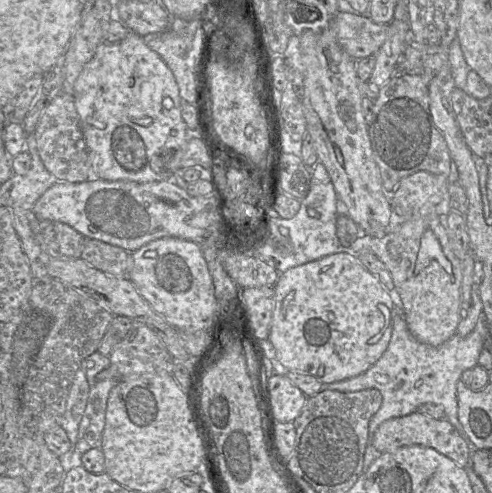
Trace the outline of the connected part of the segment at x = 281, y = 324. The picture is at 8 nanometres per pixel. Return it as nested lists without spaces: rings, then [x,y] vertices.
[[[340,252],[290,268],[279,274],[274,288],[276,304],[273,312],[268,340],[272,343],[275,349],[276,358],[289,371],[302,372],[304,374],[314,376],[323,384],[334,383],[356,377],[367,371],[380,359],[380,357],[388,348],[393,331],[393,321],[396,315],[396,307],[393,303],[390,293],[370,272],[368,272],[362,266],[356,257],[344,252]]]

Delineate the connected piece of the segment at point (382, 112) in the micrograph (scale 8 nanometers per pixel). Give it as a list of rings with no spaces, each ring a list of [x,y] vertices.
[[[399,73],[380,86],[367,131],[373,158],[386,191],[394,191],[401,180],[419,171],[452,177],[448,146],[430,112],[429,84],[434,76]]]

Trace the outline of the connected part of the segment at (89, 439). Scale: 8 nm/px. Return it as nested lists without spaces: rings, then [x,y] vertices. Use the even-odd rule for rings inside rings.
[[[97,351],[81,362],[81,370],[84,371],[87,377],[90,392],[88,403],[78,428],[75,450],[79,454],[84,454],[94,448],[101,449],[108,397],[110,391],[121,381],[109,379],[97,381],[96,376],[109,366],[109,358]],[[88,360],[95,362],[92,368],[86,367]]]

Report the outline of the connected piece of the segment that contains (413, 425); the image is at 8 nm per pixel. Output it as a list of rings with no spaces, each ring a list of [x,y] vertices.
[[[418,412],[383,422],[373,437],[373,446],[380,453],[394,452],[401,447],[412,445],[433,448],[461,468],[465,468],[472,458],[473,447],[464,434],[460,434],[446,418],[436,420]]]

